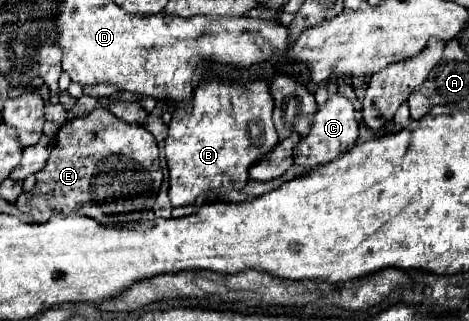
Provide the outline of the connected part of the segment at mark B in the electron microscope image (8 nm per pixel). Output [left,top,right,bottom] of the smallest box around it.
[165,75,277,207]

